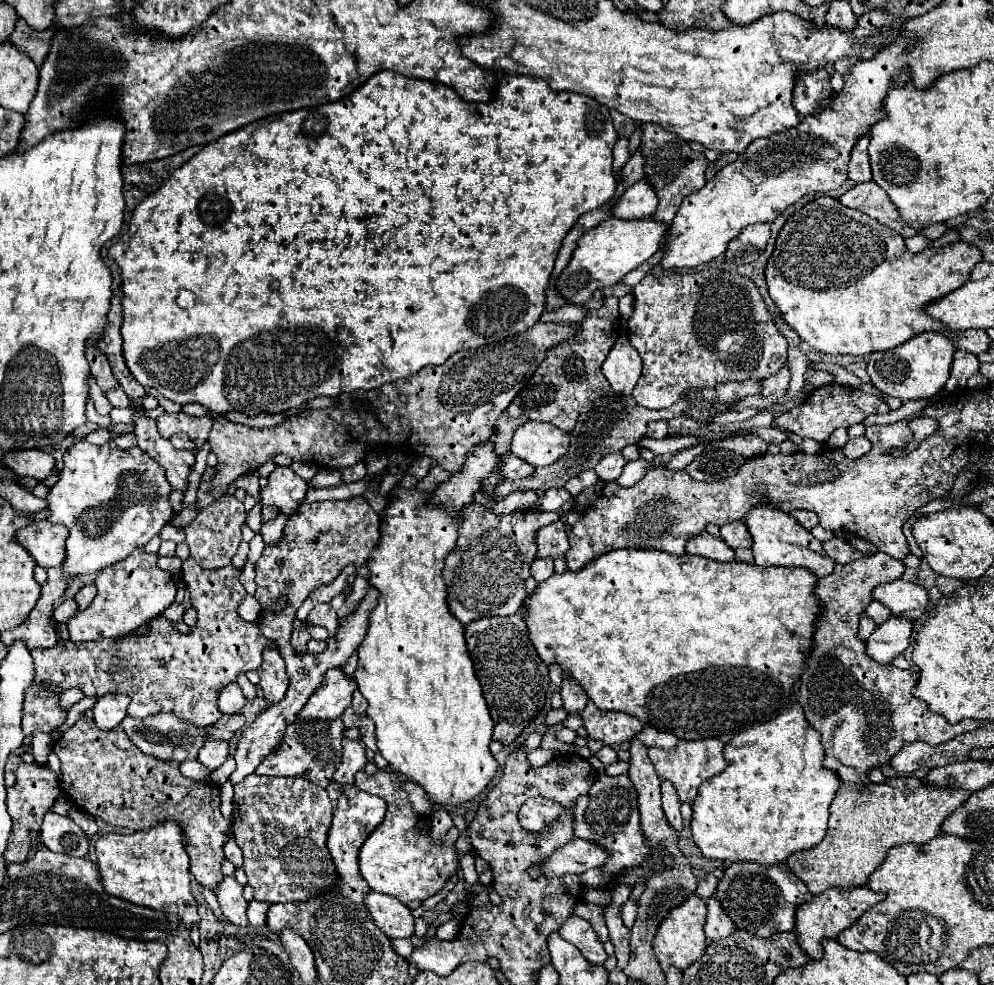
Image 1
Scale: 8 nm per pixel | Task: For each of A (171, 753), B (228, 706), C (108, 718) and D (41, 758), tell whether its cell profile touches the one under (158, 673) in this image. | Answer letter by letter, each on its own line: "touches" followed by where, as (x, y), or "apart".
A: touches (170, 713)
B: touches (219, 693)
C: touches (120, 693)
D: touches (42, 732)

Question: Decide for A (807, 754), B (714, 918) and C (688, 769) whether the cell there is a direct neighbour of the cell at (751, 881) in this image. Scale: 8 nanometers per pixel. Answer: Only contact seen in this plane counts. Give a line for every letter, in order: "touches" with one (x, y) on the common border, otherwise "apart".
A: touches (758, 863)
B: touches (724, 911)
C: apart

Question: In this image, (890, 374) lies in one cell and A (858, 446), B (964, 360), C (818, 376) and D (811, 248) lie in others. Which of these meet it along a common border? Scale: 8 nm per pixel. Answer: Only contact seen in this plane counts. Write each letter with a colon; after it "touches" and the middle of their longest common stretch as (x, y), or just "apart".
A: apart
B: touches (950, 370)
C: apart
D: touches (911, 338)

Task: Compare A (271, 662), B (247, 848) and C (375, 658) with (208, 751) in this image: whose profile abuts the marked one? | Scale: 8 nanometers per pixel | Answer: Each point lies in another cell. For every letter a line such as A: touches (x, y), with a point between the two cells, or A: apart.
A: apart
B: apart
C: apart

